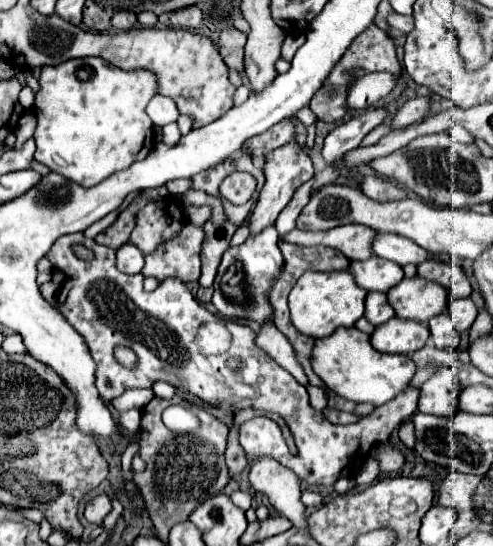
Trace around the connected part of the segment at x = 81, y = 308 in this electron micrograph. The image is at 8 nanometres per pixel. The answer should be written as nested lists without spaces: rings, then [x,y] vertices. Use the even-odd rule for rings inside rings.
[[[82,233],[58,239],[46,257],[54,269],[66,275],[58,311],[84,337],[90,355],[96,361],[96,389],[106,403],[122,395],[126,389],[152,387],[156,381],[164,379],[176,389],[184,389],[206,403],[222,405],[224,411],[238,411],[240,407],[258,407],[266,413],[274,411],[288,423],[298,447],[298,455],[294,457],[294,463],[290,463],[292,471],[298,479],[310,485],[334,485],[344,473],[344,467],[348,477],[354,475],[366,461],[366,455],[370,455],[370,447],[374,447],[378,439],[388,439],[390,433],[410,419],[418,407],[418,391],[408,387],[398,399],[392,399],[386,407],[374,409],[362,421],[352,425],[332,425],[324,413],[312,409],[306,387],[256,345],[256,333],[250,327],[228,321],[232,333],[230,349],[222,355],[202,355],[196,345],[196,333],[200,325],[218,321],[218,317],[198,303],[180,279],[164,279],[156,291],[146,293],[142,289],[142,275],[126,275],[118,271],[116,251],[102,247],[92,239],[84,239]],[[72,245],[88,247],[94,257],[88,261],[76,257]],[[116,345],[134,349],[138,355],[136,369],[130,371],[116,363],[112,357],[112,347]]]

